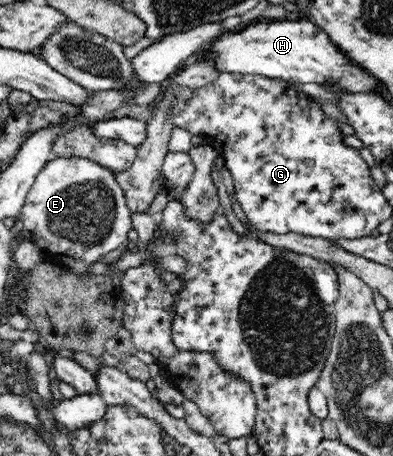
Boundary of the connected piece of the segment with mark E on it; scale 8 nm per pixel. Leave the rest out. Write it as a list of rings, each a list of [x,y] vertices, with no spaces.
[[[83,157],[50,159],[42,167],[22,205],[20,217],[22,229],[40,250],[43,260],[71,269],[79,275],[86,275],[90,273],[92,263],[102,261],[102,255],[108,255],[122,243],[128,242],[128,231],[133,229],[131,210],[114,175],[115,172],[103,165]]]

